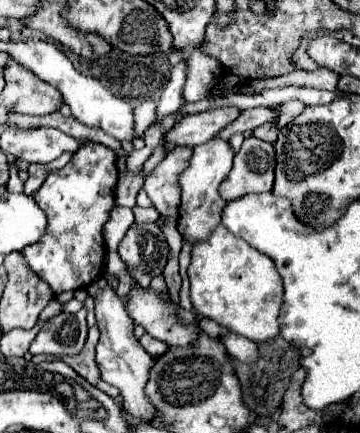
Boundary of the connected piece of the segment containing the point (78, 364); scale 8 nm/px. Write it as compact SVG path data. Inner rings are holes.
M92 326L90 332L88 332L88 340L86 340L82 352L76 354L76 356L62 356L62 360L64 360L74 372L78 372L82 378L86 378L92 386L100 388L102 392L106 392L106 394L112 396L112 398L118 398L118 396L120 396L120 390L114 388L114 386L110 386L110 384L106 384L106 382L102 380L102 376L100 376L100 372L98 372L98 366L96 366L96 362L94 362L94 348L96 348L96 344L98 344L98 338L100 338L98 326Z

